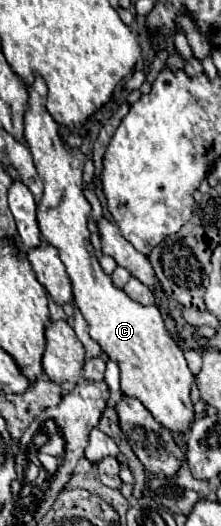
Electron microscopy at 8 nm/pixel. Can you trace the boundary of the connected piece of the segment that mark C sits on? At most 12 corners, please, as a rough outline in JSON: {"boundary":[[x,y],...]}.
{"boundary":[[28,89],[24,137],[90,337],[118,361],[122,393],[182,435],[190,373],[160,309],[100,269],[82,195],[86,157]]}

